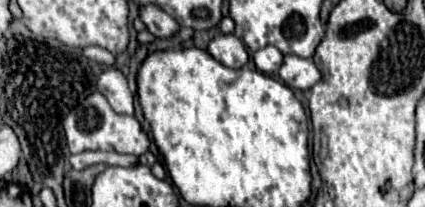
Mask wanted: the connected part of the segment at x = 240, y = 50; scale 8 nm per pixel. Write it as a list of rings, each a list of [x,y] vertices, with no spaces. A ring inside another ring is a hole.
[[[236,35],[214,37],[208,45],[208,51],[210,51],[210,55],[214,55],[214,59],[218,59],[226,67],[240,69],[248,63],[248,51]]]

